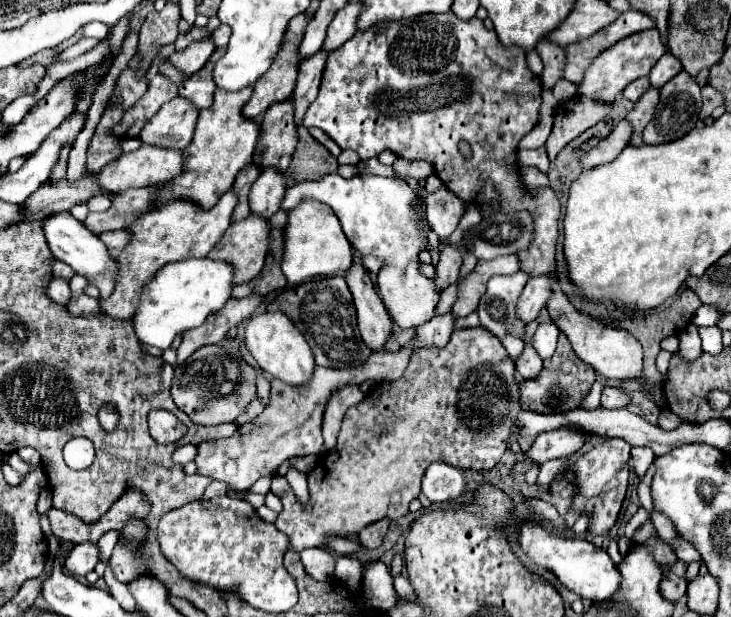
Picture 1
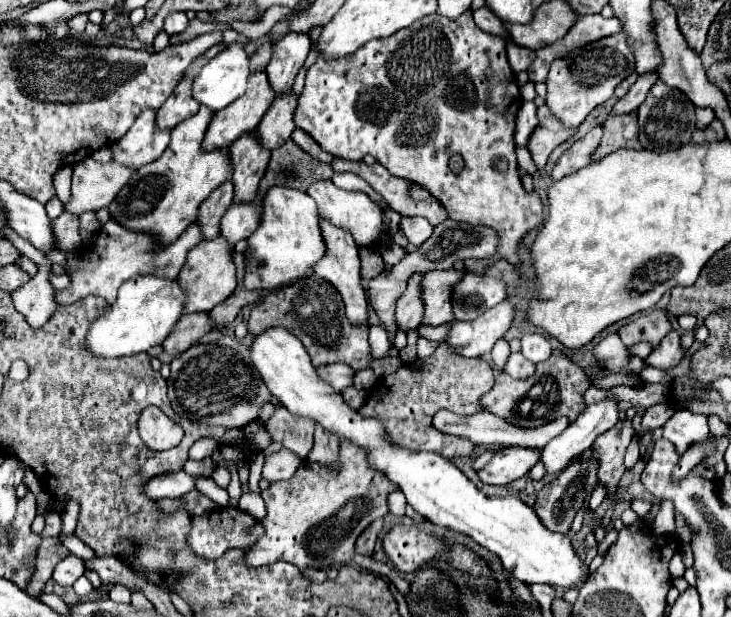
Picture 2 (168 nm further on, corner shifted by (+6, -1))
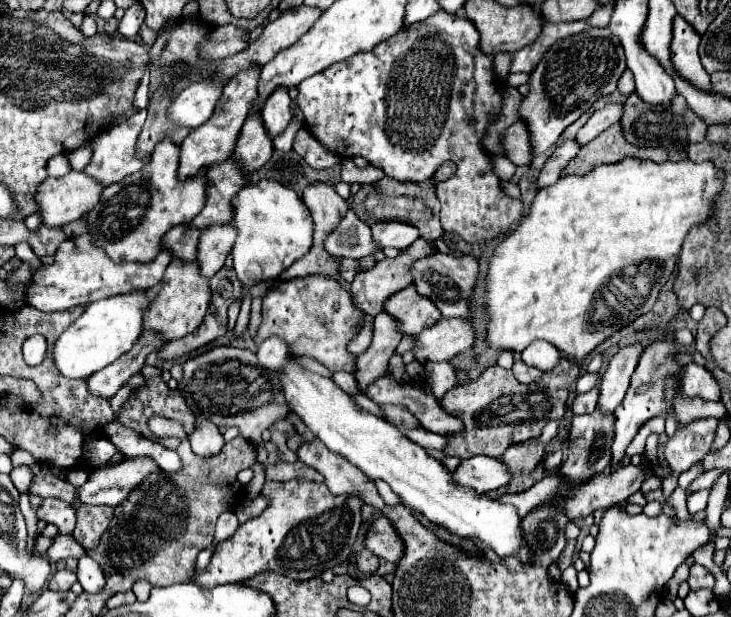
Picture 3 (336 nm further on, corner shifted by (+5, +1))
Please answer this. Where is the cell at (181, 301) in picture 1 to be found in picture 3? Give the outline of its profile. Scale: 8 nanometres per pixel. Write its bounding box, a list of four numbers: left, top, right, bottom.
[53,289,151,379]

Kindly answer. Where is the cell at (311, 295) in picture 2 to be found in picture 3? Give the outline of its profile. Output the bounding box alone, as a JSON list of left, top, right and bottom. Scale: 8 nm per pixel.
[257,275,367,371]

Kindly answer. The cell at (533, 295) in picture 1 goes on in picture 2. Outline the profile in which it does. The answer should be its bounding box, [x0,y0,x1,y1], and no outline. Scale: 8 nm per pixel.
[444,301,512,357]

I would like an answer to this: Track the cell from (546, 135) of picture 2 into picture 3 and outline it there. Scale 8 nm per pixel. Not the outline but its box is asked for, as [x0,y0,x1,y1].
[503,121,533,165]

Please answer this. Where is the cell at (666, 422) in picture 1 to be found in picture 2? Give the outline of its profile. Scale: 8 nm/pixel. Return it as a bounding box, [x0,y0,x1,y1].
[662,411,710,455]

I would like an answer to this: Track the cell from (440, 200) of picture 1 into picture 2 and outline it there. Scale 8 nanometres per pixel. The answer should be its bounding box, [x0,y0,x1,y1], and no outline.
[400,217,434,245]

